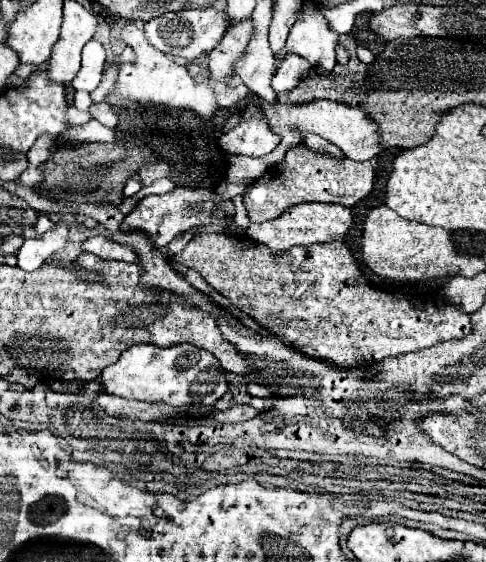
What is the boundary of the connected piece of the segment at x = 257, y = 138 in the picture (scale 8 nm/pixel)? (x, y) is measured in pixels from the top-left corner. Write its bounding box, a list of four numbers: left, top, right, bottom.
[219,100,279,158]

